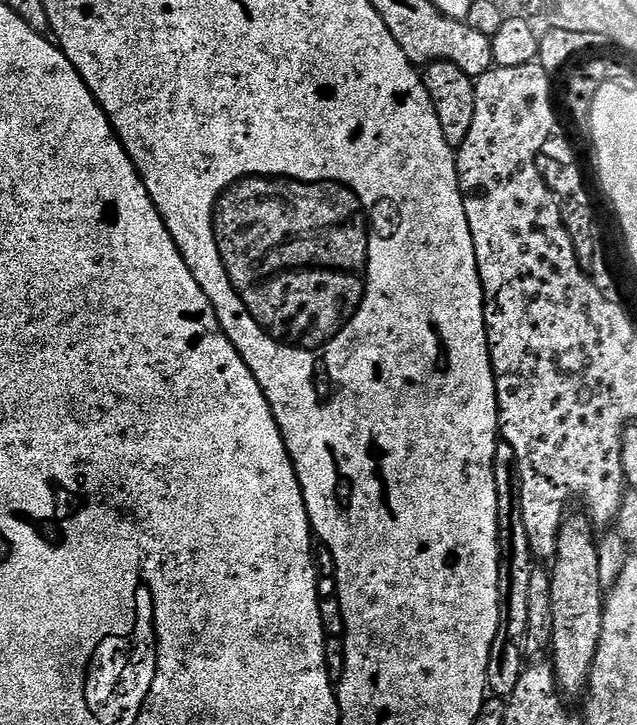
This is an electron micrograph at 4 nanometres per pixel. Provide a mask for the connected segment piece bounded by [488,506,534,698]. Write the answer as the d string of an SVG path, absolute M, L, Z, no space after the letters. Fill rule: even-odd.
M519 507L507 509L506 523L502 528L502 556L506 561L506 607L502 612L502 623L492 648L492 661L488 667L488 692L501 698L511 697L514 686L518 686L520 676L525 670L525 640L528 637L527 619L529 617L530 578L534 567L534 557L526 526L522 522Z

